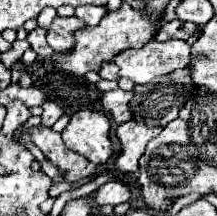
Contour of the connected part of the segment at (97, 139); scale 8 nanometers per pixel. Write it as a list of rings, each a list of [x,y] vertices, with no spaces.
[[[82,109],[76,111],[62,131],[64,145],[88,161],[96,165],[106,163],[114,153],[114,145],[110,141],[110,119],[102,111]]]

